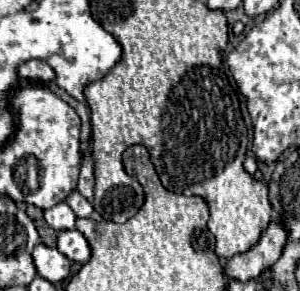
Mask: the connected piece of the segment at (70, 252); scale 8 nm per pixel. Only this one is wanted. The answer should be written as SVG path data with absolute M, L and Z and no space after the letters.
M71 229L65 233L57 233L57 249L71 261L85 263L91 257L91 249L87 239L83 237L81 231Z

